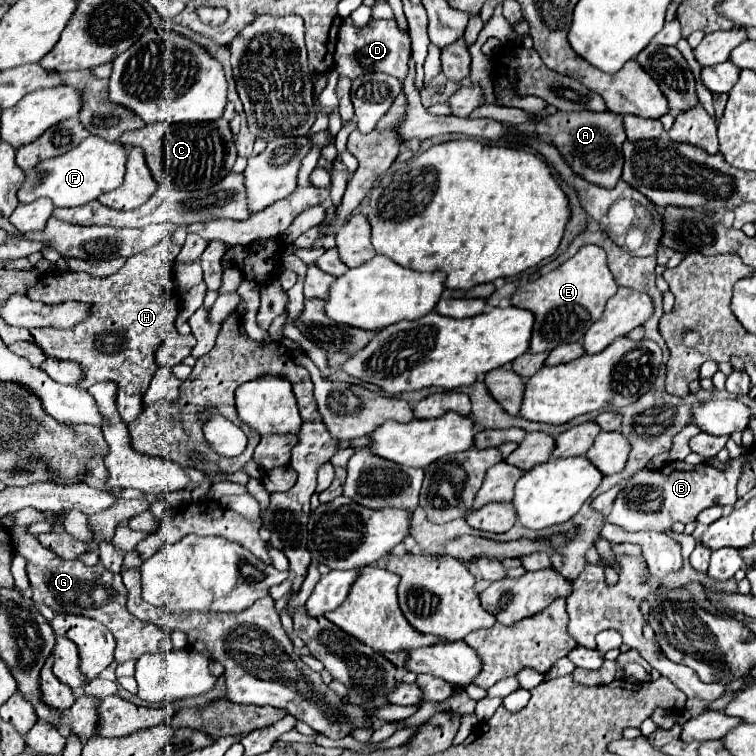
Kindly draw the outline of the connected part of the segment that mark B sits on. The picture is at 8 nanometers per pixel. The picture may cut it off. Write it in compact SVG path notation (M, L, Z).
M735 431L730 435L731 439L743 448L743 454L735 460L731 460L729 468L719 472L711 466L689 466L685 462L669 462L667 466L659 470L639 470L633 474L623 490L617 494L611 512L605 516L605 522L617 524L627 532L641 532L641 530L669 530L675 522L689 524L697 518L697 514L705 508L711 508L715 504L719 506L733 506L737 502L737 480L741 474L741 466L745 460L745 454L749 449L742 445L742 432Z

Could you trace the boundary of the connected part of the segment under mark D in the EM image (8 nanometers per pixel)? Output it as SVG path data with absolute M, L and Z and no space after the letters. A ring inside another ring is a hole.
M345 18L339 28L337 48L335 48L335 70L339 76L357 78L369 72L385 72L395 76L397 80L405 80L407 76L407 60L411 54L411 38L409 34L399 32L395 20L371 20L361 30L353 26L351 18Z

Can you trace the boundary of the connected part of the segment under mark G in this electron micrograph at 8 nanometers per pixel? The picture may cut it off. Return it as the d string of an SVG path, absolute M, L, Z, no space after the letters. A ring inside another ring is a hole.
M27 526L13 528L13 544L15 544L15 552L27 560L27 576L33 590L33 602L41 602L49 606L55 614L65 612L75 616L87 616L105 624L117 642L115 662L137 660L145 652L169 652L173 648L171 636L161 628L157 628L157 624L133 618L133 614L125 610L127 590L121 582L121 574L113 574L105 570L105 566L101 564L89 568L81 560L69 562L59 558L55 552L41 546L39 540L27 532Z

